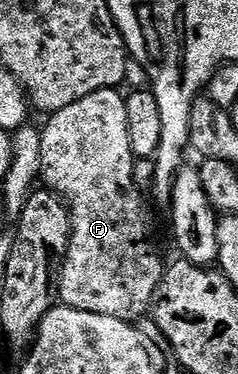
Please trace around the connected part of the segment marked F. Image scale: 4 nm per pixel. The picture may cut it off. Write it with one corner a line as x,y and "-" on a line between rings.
102,88
50,113
46,117
47,125
41,128
39,175
42,183
47,183
44,185
50,191
62,196
71,210
71,241
59,270
58,299
69,308
138,322
152,311
156,303
165,263
158,250
150,244
155,232
155,216
143,197
146,196
144,189
137,187
133,178
136,156
130,149
126,99
121,93
113,88

